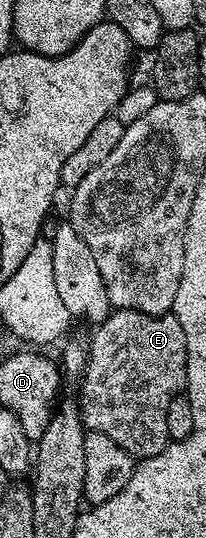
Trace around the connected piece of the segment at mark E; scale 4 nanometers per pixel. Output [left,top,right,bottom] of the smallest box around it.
[79,308,187,458]

